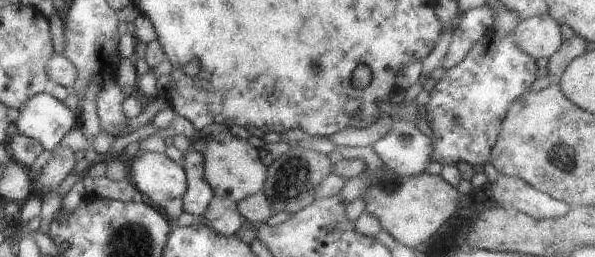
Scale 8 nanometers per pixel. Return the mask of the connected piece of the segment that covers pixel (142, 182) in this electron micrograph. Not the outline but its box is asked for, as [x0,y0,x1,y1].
[128,152,186,208]

